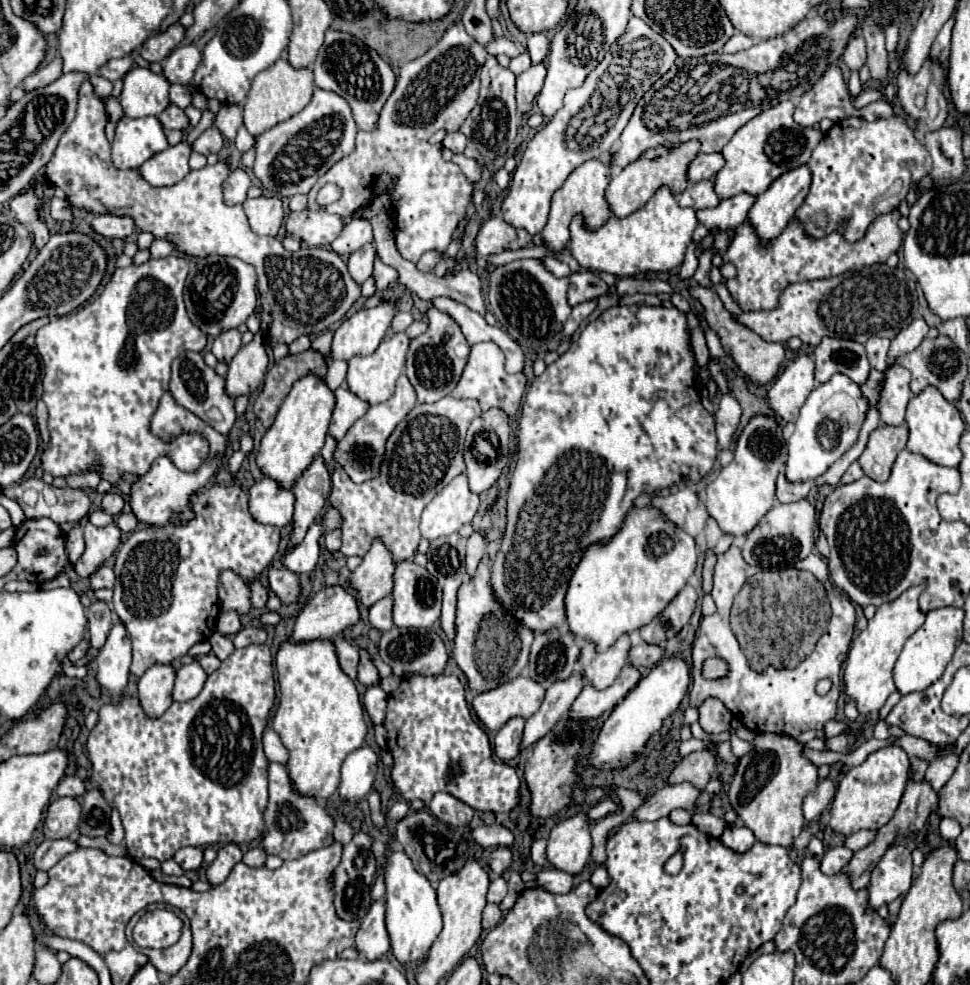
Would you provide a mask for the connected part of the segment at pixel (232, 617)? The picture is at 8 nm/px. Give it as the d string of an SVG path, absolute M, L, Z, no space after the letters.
M228 610L228 612L220 612L218 620L216 620L216 630L220 634L226 634L226 636L232 636L240 630L240 616L234 612L234 610Z

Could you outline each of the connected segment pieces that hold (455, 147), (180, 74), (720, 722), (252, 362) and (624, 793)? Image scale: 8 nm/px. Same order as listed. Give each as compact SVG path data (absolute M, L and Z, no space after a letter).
M448 132L448 134L444 136L442 144L444 144L444 148L450 148L452 152L464 152L466 138L464 138L464 134L460 134L460 132Z
M182 44L162 62L162 76L170 84L190 84L200 60L202 52L194 44Z
M706 698L704 704L698 708L700 710L700 726L706 734L718 734L718 732L734 732L738 734L742 740L752 740L752 732L744 734L744 730L736 730L730 726L732 720L732 712L724 706L724 702L720 702L718 698Z
M266 332L254 334L252 342L244 344L238 354L232 358L226 374L226 392L230 396L252 394L264 380L268 368L266 354Z
M604 786L604 788L612 790L618 796L618 800L622 804L622 812L626 816L630 816L644 802L644 798L640 798L638 792L632 792L632 790L626 790L626 788L618 788L618 786Z

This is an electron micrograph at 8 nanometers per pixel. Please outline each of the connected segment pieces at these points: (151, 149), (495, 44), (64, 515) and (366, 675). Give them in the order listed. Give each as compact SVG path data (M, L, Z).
M122 116L116 124L112 142L112 160L116 168L138 168L156 152L168 148L166 132L156 116L128 118Z
M492 36L492 40L484 48L488 50L488 54L494 54L494 56L506 54L506 56L512 58L512 56L518 56L520 54L518 48L506 36Z
M30 478L12 488L6 488L4 494L18 502L18 498L22 498L24 490L28 488L36 488L40 492L40 498L34 506L20 502L26 518L50 518L52 522L62 524L62 522L80 522L90 512L90 500L82 490L56 488L54 492L52 486L46 486L42 480L36 480L36 478Z
M360 650L360 666L358 666L358 680L364 684L364 686L372 686L372 684L378 684L378 670L372 662L372 658L368 656L366 650Z

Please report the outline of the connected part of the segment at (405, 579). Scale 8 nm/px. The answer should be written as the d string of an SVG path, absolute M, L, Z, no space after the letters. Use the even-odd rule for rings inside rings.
M404 560L396 566L392 598L394 598L394 624L398 628L430 628L440 618L442 606L440 584L432 574L428 574L426 568L418 566L416 562Z

